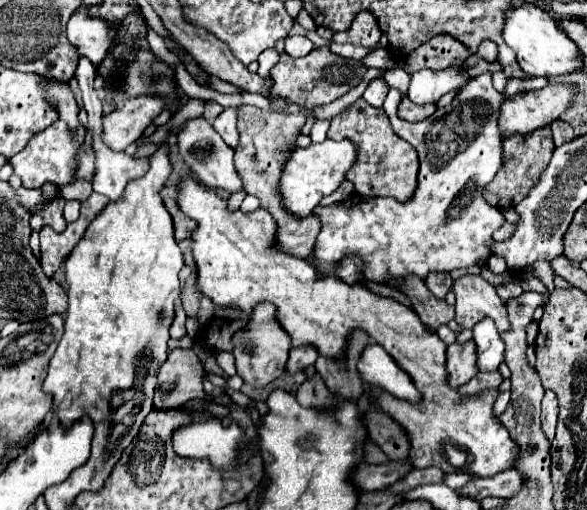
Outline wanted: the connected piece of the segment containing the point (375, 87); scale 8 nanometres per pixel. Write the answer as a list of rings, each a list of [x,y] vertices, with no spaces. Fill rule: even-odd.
[[[376,79],[376,81],[372,81],[372,83],[368,85],[368,89],[364,91],[364,99],[366,99],[370,105],[374,105],[374,107],[382,107],[388,89],[390,89],[390,87],[388,87],[388,83],[386,83],[384,79]]]

